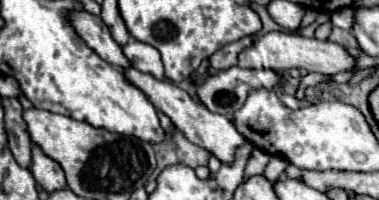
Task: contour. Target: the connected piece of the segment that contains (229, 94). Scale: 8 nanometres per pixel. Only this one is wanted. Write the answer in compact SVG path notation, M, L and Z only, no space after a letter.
M229 67L219 73L207 75L201 83L197 83L197 97L209 111L229 117L233 109L239 109L245 103L249 89L273 89L279 85L279 75L271 69L241 69Z

